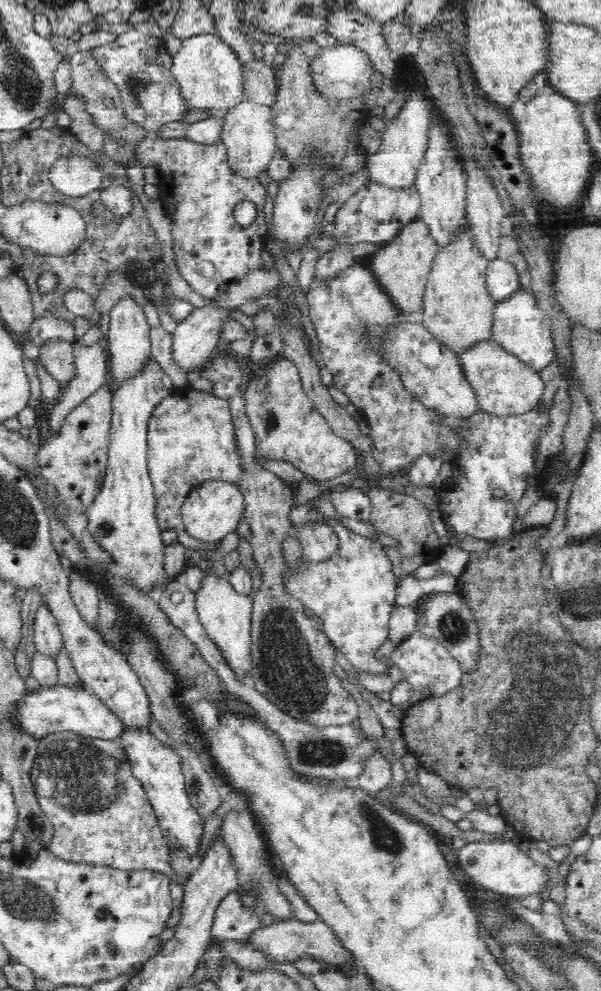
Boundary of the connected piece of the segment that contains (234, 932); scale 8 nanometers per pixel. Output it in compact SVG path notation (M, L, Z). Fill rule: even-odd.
M232 891L216 907L211 938L214 938L216 944L230 940L246 944L250 942L252 934L263 927L260 914L254 908L246 906L242 898Z

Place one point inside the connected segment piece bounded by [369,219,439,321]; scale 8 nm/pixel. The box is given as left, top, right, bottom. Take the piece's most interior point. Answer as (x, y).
(401, 267)

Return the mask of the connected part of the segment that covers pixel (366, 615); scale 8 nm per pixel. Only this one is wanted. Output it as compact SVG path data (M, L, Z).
M309 502L300 504L300 507L292 504L290 523L298 529L310 524L330 526L336 532L338 550L322 562L310 561L304 557L301 540L295 536L286 536L282 544L283 561L288 569L285 591L294 600L312 608L312 612L322 620L323 632L357 670L388 676L385 664L374 659L378 646L389 638L389 621L397 609L397 579L385 548L380 542L349 530L338 520L320 517L320 514L312 511Z

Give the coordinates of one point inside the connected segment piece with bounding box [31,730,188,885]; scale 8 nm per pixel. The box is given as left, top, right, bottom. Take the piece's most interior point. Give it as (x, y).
(100, 813)

